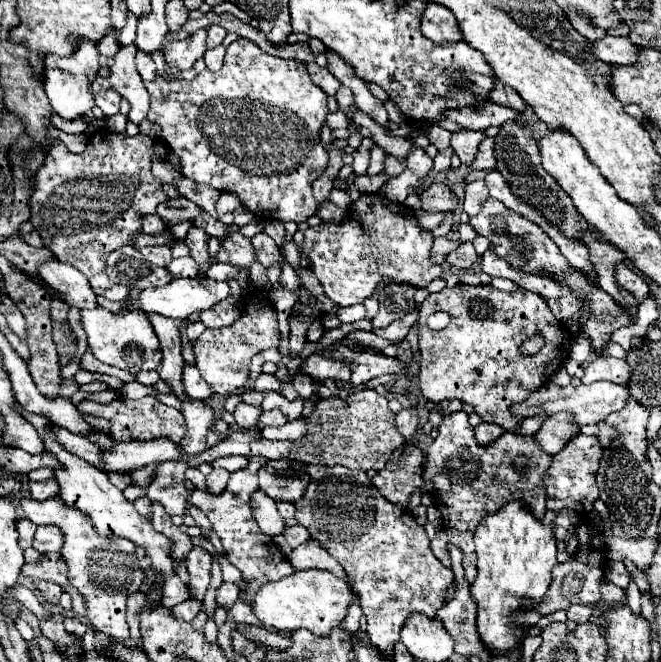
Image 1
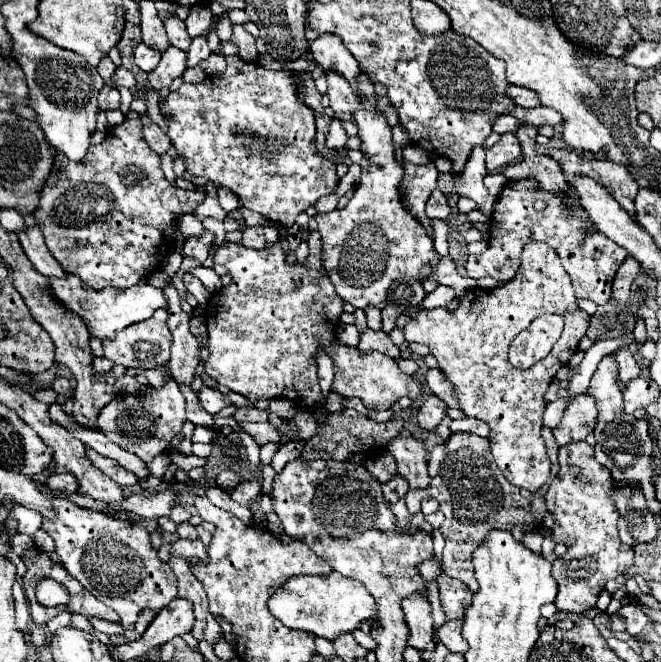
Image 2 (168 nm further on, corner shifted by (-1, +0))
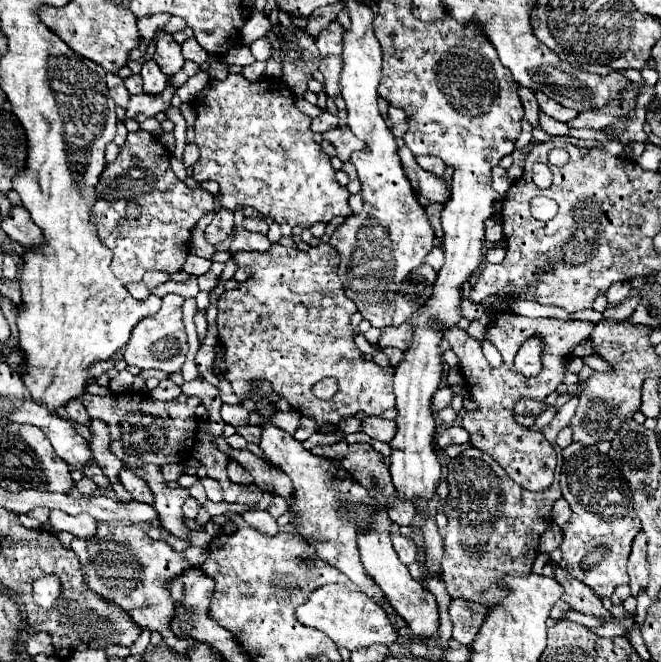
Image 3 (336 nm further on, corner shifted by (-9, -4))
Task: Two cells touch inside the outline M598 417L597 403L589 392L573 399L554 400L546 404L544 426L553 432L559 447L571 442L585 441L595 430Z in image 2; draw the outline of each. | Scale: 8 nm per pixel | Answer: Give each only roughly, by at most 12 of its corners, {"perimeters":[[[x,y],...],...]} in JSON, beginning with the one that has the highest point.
{"perimeters":[[[589,392],[570,399],[553,437],[559,447],[595,430]],[[561,397],[546,404],[544,426],[555,430],[569,400]]]}

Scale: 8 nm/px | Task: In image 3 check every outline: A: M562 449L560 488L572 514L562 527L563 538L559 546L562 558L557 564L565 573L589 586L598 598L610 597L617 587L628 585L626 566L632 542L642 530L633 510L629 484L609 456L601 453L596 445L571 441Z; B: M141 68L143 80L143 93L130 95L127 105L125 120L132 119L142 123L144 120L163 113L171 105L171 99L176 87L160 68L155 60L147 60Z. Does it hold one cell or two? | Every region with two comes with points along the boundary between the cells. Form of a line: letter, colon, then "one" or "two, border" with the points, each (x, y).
A: one
B: two, border (169, 80), (158, 93), (143, 93)

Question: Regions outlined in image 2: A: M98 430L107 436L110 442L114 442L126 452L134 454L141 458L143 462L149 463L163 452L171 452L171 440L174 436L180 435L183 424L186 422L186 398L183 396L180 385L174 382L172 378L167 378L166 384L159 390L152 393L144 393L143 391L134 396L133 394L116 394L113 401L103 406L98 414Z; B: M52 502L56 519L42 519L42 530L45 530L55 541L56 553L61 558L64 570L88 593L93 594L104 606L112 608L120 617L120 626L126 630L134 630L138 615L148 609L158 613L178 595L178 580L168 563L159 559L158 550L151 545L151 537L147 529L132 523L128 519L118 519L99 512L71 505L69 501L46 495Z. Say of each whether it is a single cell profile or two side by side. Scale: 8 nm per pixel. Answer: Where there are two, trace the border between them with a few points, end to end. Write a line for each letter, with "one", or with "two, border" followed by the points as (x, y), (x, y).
A: one
B: one

